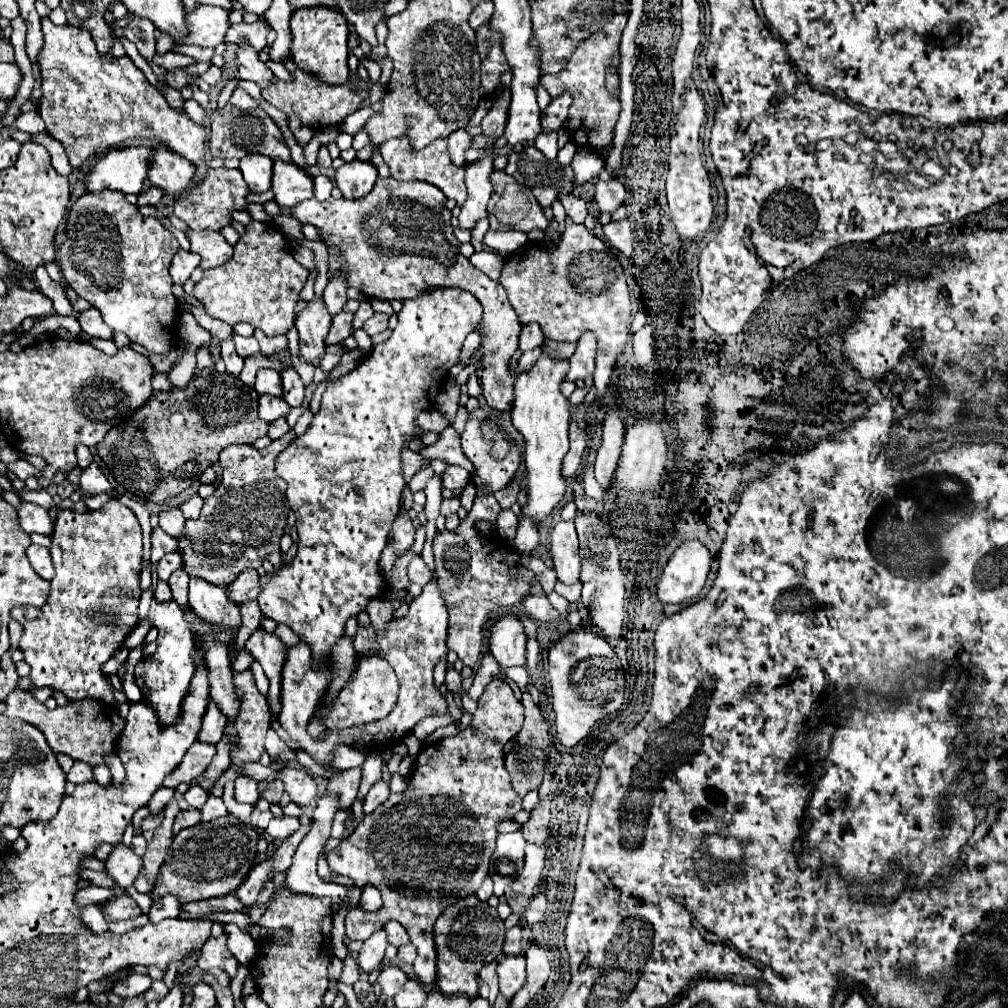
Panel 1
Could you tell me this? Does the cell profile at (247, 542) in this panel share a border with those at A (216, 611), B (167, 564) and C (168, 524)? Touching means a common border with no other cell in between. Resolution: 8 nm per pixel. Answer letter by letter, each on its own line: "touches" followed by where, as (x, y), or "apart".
A: touches (206, 581)
B: touches (182, 558)
C: touches (184, 530)

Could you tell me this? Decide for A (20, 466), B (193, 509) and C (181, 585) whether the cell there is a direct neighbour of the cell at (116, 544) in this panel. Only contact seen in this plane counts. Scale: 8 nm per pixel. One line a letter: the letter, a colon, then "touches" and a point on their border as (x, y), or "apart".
A: apart
B: apart
C: apart

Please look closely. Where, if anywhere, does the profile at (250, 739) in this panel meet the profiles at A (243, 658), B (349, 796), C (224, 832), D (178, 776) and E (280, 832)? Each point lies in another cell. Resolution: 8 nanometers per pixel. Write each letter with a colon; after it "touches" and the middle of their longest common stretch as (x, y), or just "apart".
A: touches (241, 671)
B: apart
C: apart
D: apart
E: apart

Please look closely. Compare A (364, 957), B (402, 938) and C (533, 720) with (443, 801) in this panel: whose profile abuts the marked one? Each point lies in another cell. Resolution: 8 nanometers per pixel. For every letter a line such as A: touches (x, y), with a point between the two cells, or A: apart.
A: touches (372, 933)
B: touches (401, 925)
C: touches (510, 778)

